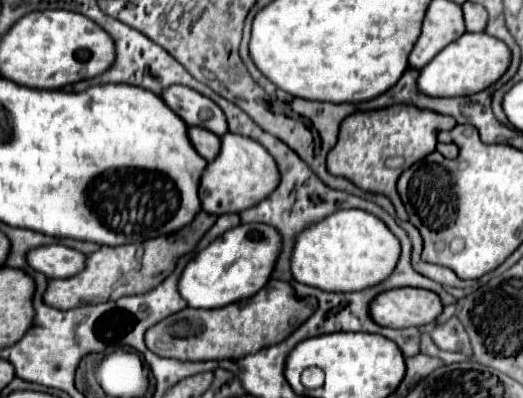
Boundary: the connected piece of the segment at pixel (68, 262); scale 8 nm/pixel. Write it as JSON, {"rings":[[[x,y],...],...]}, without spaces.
{"rings":[[[63,244],[39,246],[27,252],[27,264],[47,278],[69,278],[83,268],[85,254]]]}

